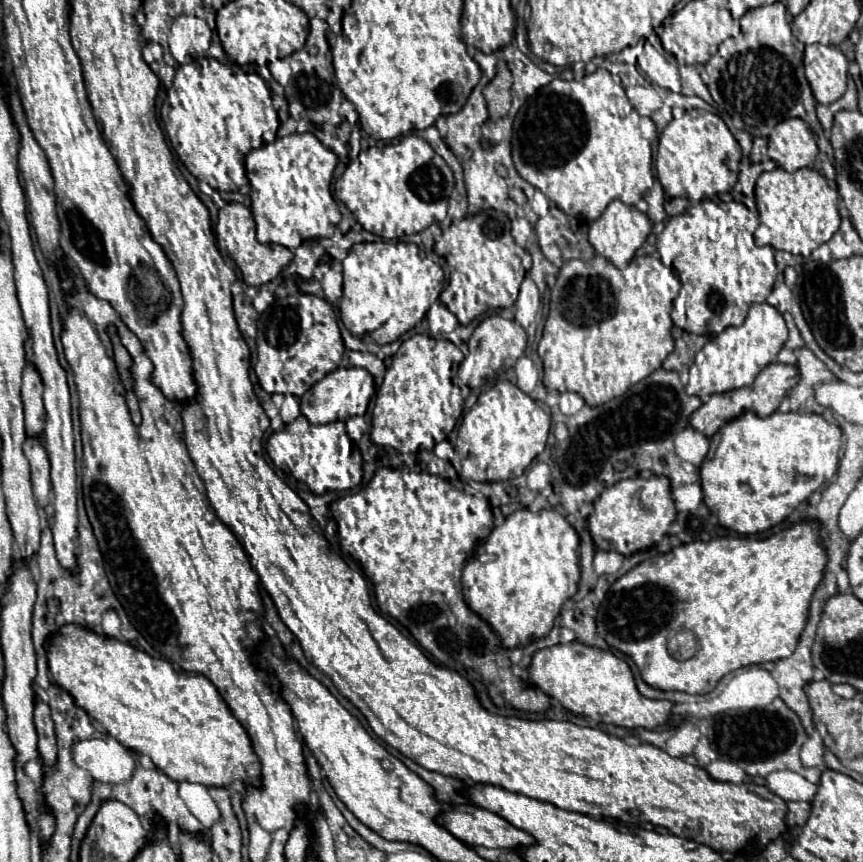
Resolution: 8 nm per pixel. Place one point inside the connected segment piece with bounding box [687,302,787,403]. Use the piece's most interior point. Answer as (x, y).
(733, 359)

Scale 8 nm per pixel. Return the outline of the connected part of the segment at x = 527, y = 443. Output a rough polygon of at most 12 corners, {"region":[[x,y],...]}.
{"region":[[509,380],[458,428],[460,476],[503,482],[543,452],[551,416]]}

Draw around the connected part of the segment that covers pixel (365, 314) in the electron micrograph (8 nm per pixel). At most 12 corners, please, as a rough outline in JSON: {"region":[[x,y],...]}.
{"region":[[361,242],[343,260],[341,320],[391,344],[439,298],[417,244]]}

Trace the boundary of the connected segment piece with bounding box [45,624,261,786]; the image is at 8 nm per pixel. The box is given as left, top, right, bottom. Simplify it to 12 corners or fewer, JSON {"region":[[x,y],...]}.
{"region":[[79,624],[53,682],[171,780],[259,786],[205,676]]}

